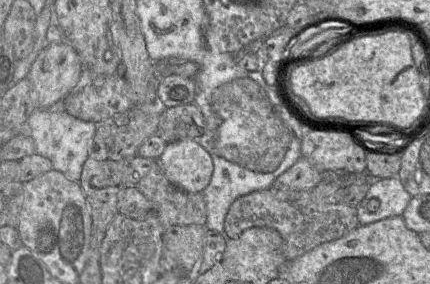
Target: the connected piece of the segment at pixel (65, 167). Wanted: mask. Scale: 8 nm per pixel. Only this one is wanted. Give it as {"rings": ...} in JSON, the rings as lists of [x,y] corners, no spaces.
{"rings":[[[61,105],[49,109],[37,108],[28,118],[25,130],[16,133],[29,134],[35,144],[35,152],[48,158],[54,170],[73,181],[80,181],[83,165],[89,156],[91,141],[96,130],[105,122],[85,122],[69,115]]]}

